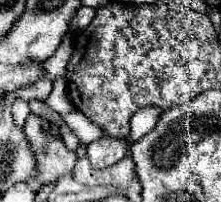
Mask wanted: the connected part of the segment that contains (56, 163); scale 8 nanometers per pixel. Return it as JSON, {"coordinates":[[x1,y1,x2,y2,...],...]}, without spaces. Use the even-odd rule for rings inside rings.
{"coordinates":[[33,113,27,117,23,127,27,139,31,141,31,151,39,161,39,177,35,177,39,183,53,183,57,177,71,173,77,161,75,151,69,151,65,143,51,133,51,127,53,125,49,121]]}

